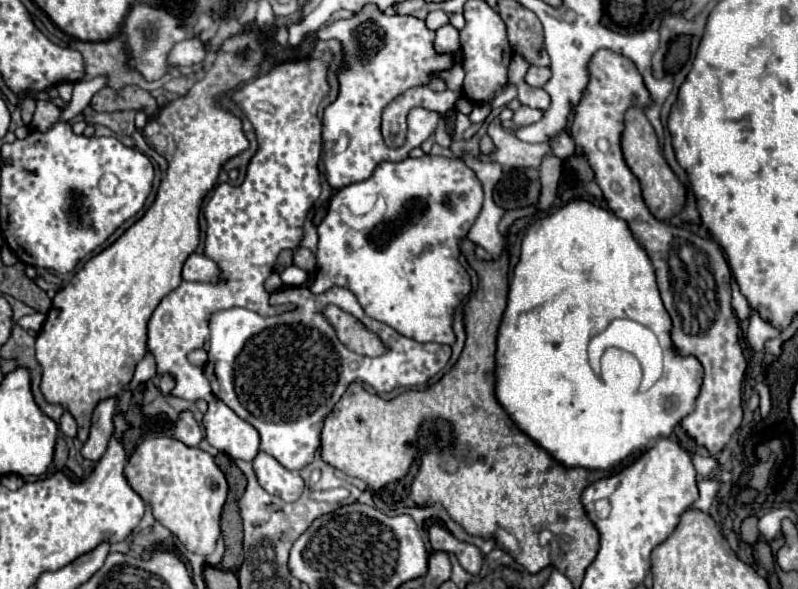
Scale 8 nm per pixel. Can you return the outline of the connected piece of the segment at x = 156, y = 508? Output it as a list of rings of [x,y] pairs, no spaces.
[[[170,437],[144,439],[126,465],[132,489],[152,505],[154,519],[168,527],[180,543],[194,553],[210,555],[220,531],[220,513],[226,503],[228,483],[214,457],[202,449],[190,449]]]

